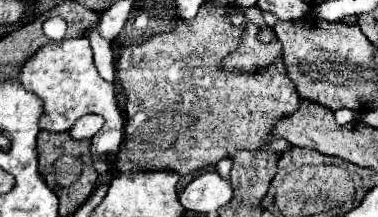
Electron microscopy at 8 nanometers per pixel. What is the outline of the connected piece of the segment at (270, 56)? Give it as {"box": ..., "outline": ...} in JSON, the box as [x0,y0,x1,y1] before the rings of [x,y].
{"box":[223,26,281,70],"outline":[[[247,26],[247,32],[243,36],[243,42],[239,44],[239,48],[235,52],[231,52],[225,60],[223,60],[223,68],[231,70],[259,70],[269,66],[271,62],[275,62],[277,58],[281,58],[281,42],[269,42],[263,44],[257,40],[257,26]]]}

